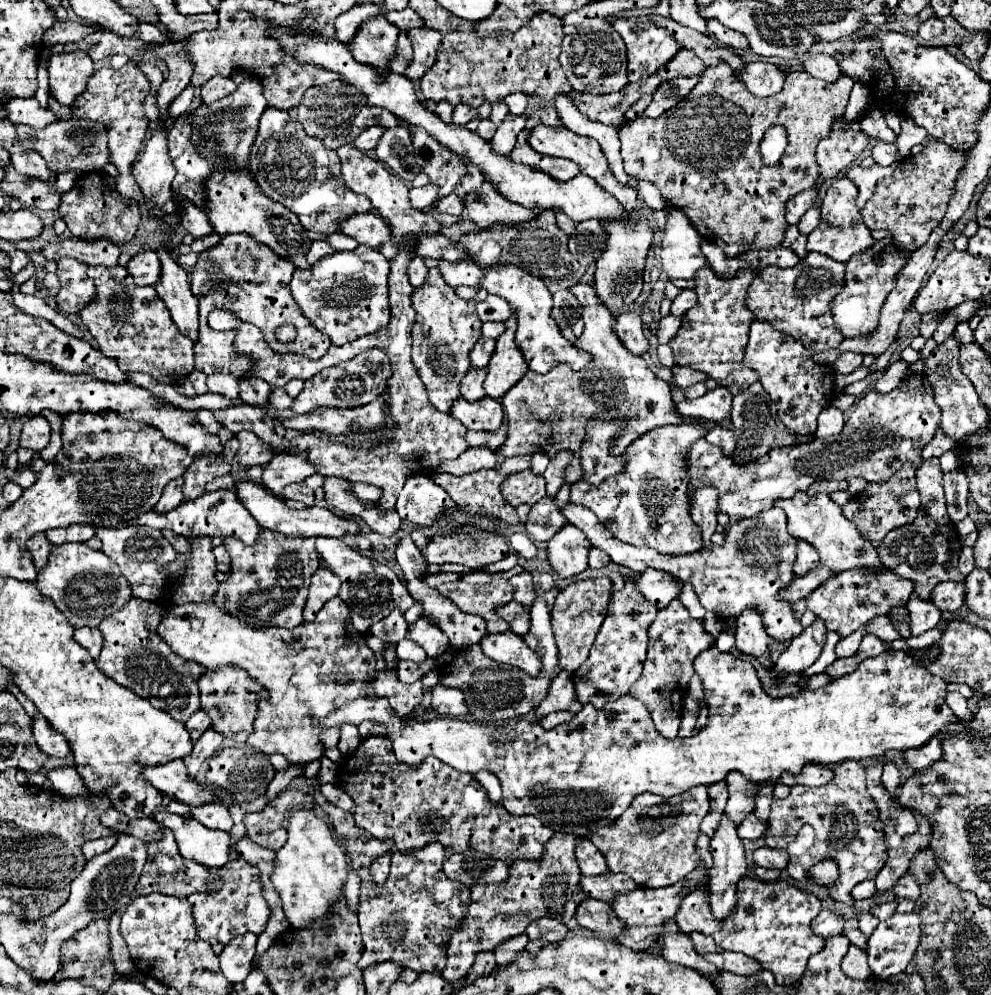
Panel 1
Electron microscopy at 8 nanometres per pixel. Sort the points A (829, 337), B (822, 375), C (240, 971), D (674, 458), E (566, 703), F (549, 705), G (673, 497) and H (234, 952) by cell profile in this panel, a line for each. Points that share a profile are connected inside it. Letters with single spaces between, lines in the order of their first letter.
A
B
C H
D G
E F

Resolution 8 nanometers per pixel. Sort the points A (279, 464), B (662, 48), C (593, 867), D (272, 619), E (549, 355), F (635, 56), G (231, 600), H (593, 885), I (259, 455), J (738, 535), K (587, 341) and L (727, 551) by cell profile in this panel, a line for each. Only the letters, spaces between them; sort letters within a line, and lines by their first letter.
A
B F
C
D G
E
H
I
J L
K

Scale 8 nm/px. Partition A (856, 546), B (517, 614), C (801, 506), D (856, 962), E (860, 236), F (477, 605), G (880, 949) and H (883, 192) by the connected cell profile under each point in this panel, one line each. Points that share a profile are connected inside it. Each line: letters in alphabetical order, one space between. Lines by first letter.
A C
B
D
E
F
G
H

